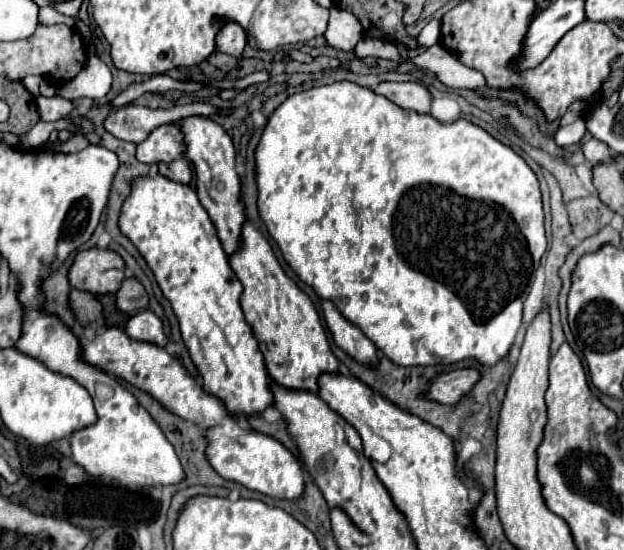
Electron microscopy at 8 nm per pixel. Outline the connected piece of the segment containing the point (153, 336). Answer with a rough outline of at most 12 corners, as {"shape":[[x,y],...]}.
{"shape":[[150,309],[132,313],[130,339],[166,345],[164,325]]}

